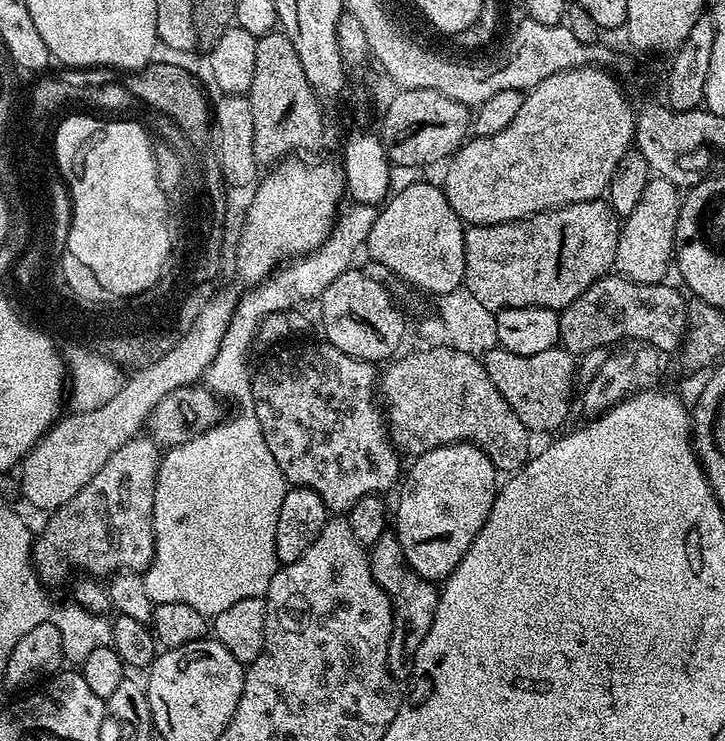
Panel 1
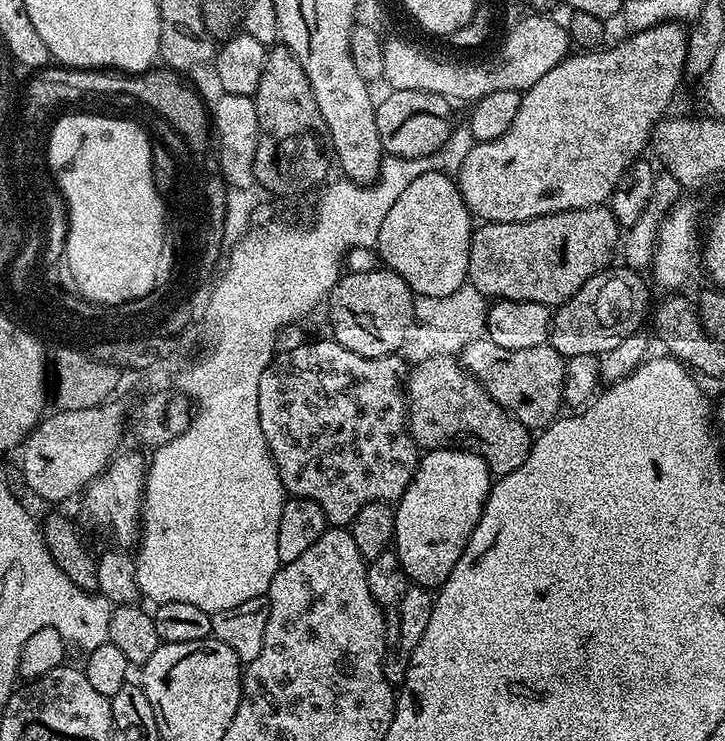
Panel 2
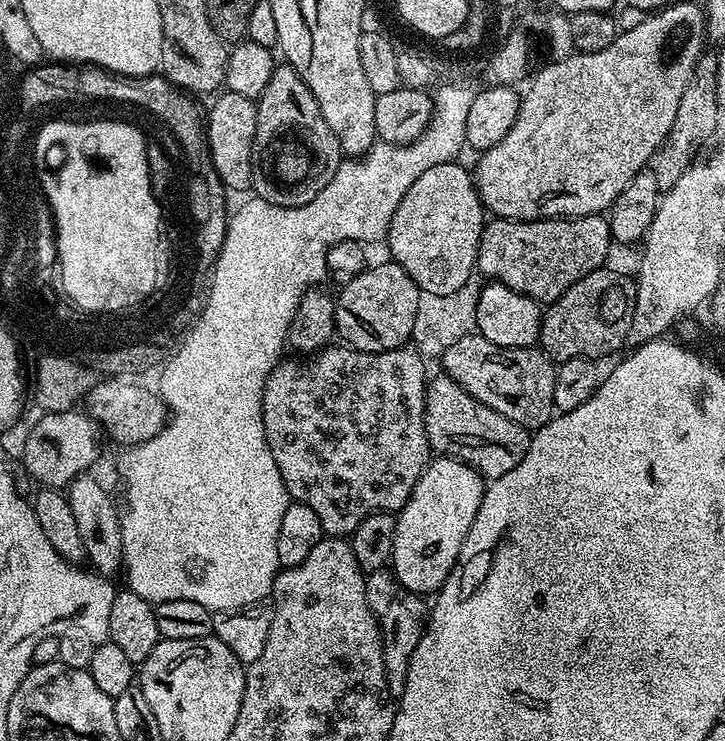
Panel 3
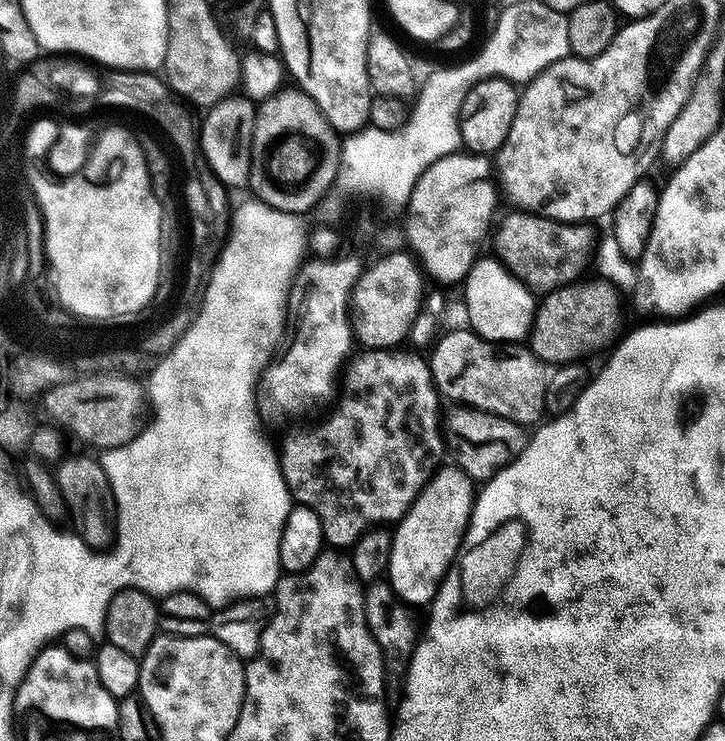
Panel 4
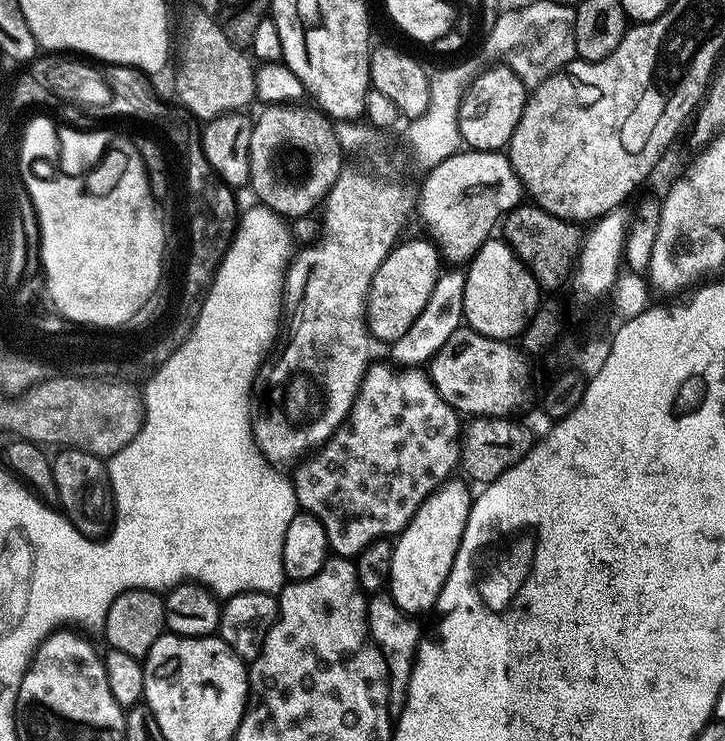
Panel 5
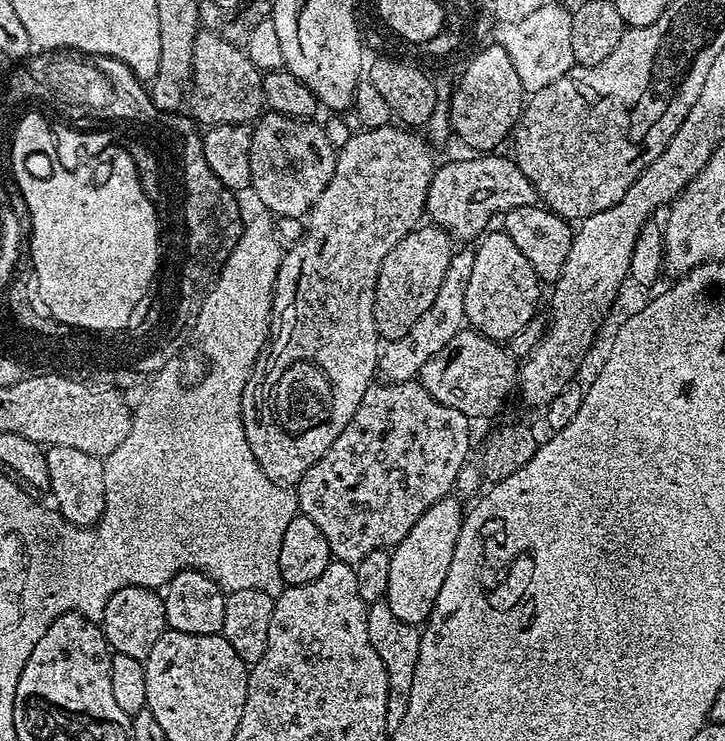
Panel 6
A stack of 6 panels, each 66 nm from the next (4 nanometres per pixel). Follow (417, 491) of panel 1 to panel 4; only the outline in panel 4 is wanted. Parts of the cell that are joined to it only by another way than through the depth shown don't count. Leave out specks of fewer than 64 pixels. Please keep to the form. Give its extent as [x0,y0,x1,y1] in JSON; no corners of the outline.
[386,466,473,605]

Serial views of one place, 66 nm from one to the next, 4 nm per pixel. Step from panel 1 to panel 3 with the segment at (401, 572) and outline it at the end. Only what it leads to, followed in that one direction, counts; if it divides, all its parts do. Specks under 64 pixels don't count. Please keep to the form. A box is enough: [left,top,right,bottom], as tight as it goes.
[364,568,430,698]

